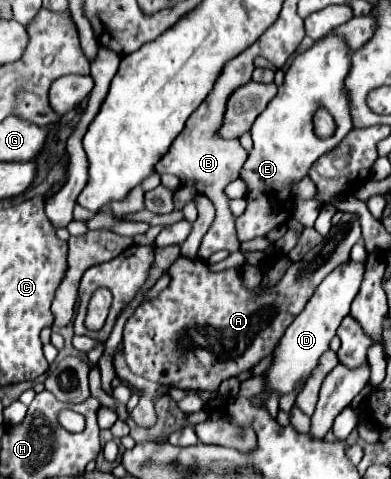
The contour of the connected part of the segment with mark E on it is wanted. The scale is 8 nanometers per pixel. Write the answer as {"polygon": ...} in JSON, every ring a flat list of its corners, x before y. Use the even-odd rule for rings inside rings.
{"polygon":[[328,33,308,51,296,55,292,65,288,67,284,83,278,87,276,97,268,103,264,113,258,115,250,129,254,149,250,151,240,171,240,177,248,183,248,209,236,219,236,231,240,235,240,241,264,237,274,227,284,225,292,217,294,209,294,199,290,199,290,183,306,177,310,165,324,153,332,151,352,131,350,95,344,87,350,67,350,47,340,33],[316,105,326,107,336,119,336,133,326,141,314,135,312,115,316,111]]}

